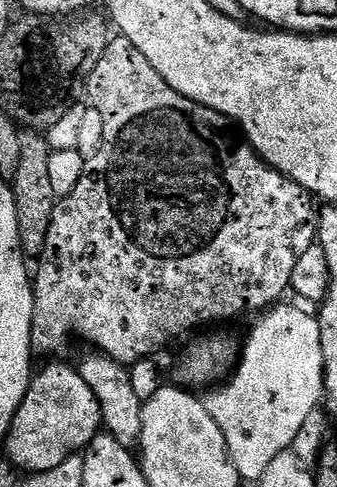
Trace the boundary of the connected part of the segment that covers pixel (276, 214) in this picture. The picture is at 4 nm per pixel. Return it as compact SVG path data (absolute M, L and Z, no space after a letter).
M121 35L116 36L116 41L115 38L108 40L105 55L101 55L101 63L97 63L97 67L93 67L91 74L87 76L85 93L91 96L90 108L101 111L105 135L99 150L87 158L81 183L77 183L77 187L73 187L68 197L62 198L53 211L53 223L49 223L49 235L38 258L39 270L34 270L33 273L35 310L31 328L32 354L59 353L76 333L98 352L130 367L138 361L154 358L154 353L161 352L170 341L185 336L190 329L199 329L202 325L213 324L214 321L231 321L234 317L245 316L246 313L259 315L282 302L283 292L286 294L291 288L293 267L297 267L297 259L301 259L301 255L305 255L305 251L316 244L317 205L311 194L293 183L293 179L265 164L254 147L232 128L228 118L173 91L173 87L169 87L169 83L165 83L165 79L157 75L153 63L149 63L149 59L145 59L145 55L141 55L141 51L137 51L137 47L133 47L133 43L129 43L129 39Z

